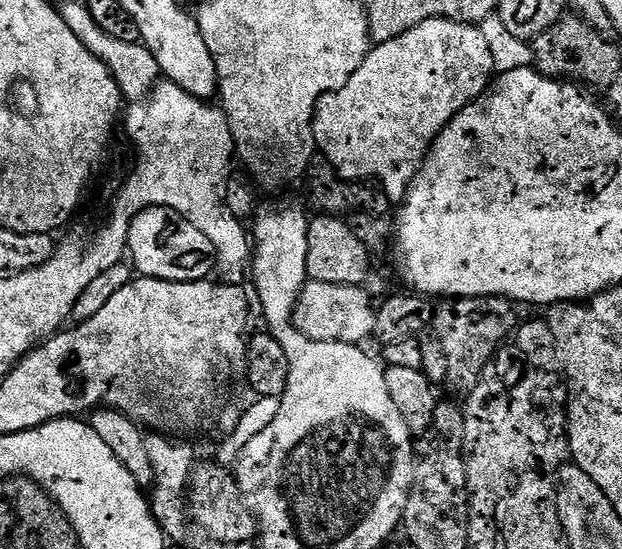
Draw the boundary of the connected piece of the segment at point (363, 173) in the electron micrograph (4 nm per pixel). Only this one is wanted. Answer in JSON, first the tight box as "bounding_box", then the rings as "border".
{"bounding_box":[314,17,495,203],"border":[[[443,17],[428,19],[424,23],[412,27],[412,31],[404,31],[404,35],[375,44],[371,48],[370,54],[364,59],[364,63],[360,63],[356,75],[352,75],[352,79],[348,79],[348,83],[344,83],[344,87],[326,93],[319,99],[318,105],[314,109],[314,143],[317,152],[326,157],[328,163],[332,163],[334,170],[344,180],[362,181],[369,179],[371,182],[377,183],[382,192],[389,195],[391,202],[401,203],[406,200],[406,194],[410,192],[410,185],[414,182],[414,177],[421,169],[423,161],[426,160],[426,152],[432,147],[432,143],[438,138],[440,131],[461,109],[468,107],[480,94],[490,88],[495,73],[492,51],[488,49],[488,42],[484,39],[482,30],[478,25],[465,25],[459,21],[449,21]]]}

